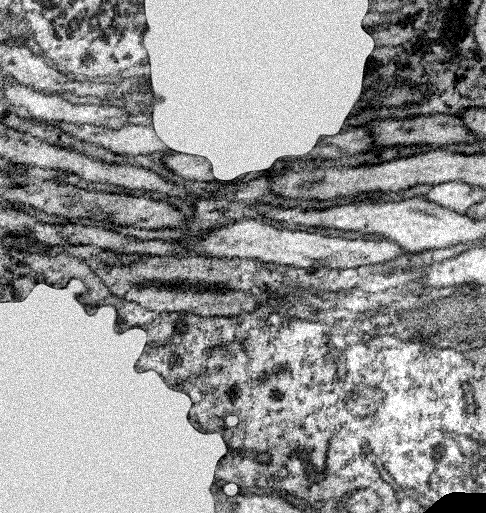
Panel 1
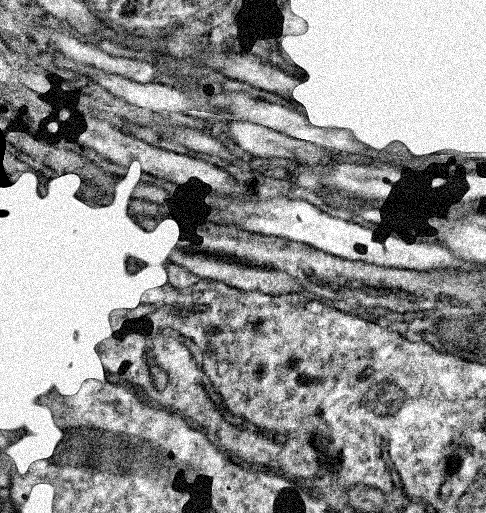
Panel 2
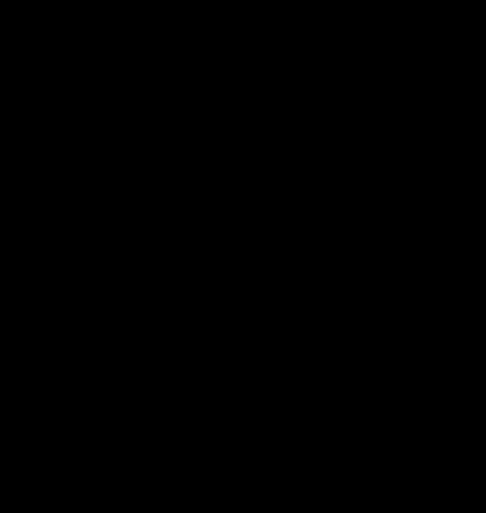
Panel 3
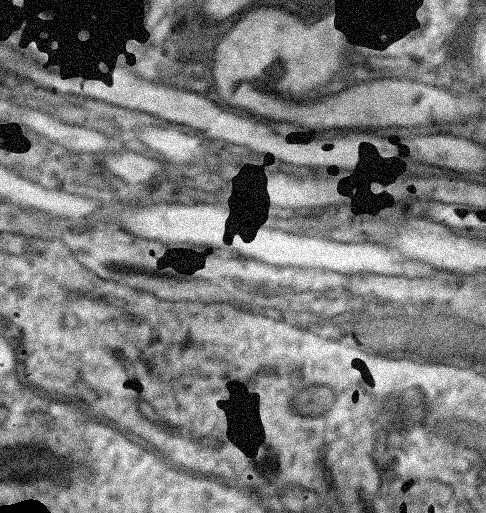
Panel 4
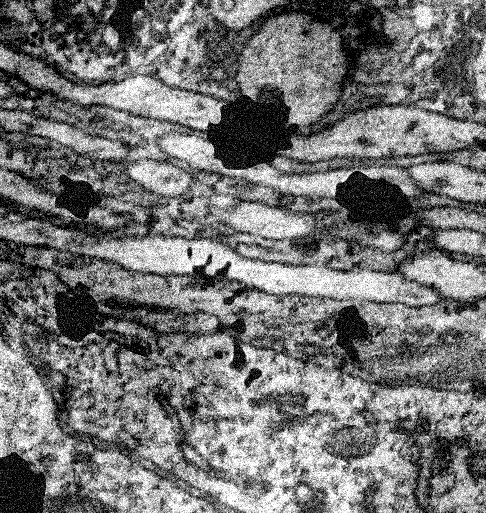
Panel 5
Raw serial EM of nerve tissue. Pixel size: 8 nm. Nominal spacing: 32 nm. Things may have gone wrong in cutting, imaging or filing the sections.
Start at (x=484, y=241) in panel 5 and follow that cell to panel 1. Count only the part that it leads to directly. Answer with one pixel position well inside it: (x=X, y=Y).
(x=455, y=196)

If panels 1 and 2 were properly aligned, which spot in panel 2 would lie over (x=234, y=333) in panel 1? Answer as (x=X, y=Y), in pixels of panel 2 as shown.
(x=272, y=312)

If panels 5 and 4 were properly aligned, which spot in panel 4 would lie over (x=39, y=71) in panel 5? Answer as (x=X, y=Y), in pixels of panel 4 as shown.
(x=16, y=58)

